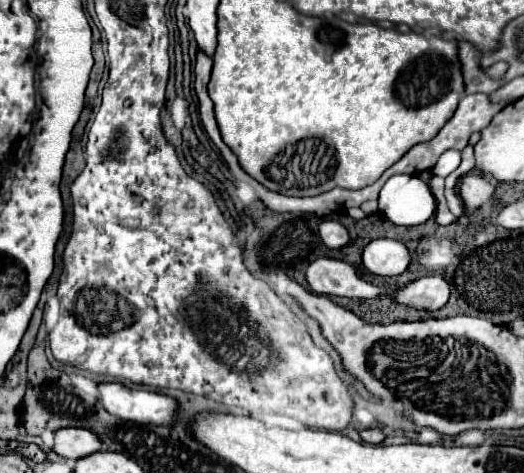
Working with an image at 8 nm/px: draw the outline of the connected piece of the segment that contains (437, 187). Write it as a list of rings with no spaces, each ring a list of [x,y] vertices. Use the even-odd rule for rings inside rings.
[[[433,176],[433,178],[429,180],[429,188],[431,188],[431,192],[433,192],[435,200],[437,200],[437,212],[447,214],[447,222],[437,222],[437,224],[439,224],[439,226],[451,224],[451,222],[453,222],[453,216],[447,212],[447,204],[445,204],[445,196],[443,196],[443,178]]]

